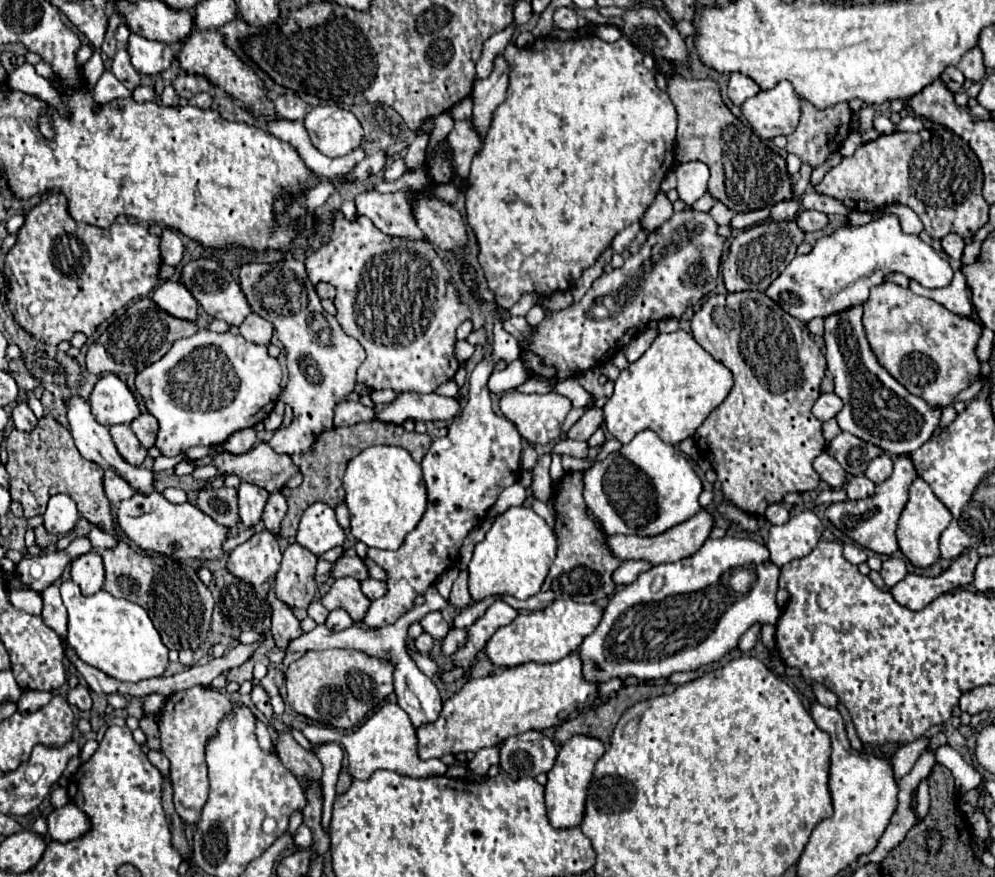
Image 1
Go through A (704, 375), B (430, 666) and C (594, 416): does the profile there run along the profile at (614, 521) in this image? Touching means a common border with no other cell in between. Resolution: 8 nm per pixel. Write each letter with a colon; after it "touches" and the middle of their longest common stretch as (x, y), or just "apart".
A: touches (654, 432)
B: apart
C: apart

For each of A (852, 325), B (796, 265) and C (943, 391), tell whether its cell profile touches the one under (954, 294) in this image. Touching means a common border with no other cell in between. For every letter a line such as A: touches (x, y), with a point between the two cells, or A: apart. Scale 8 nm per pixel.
A: apart
B: touches (932, 288)
C: touches (938, 302)

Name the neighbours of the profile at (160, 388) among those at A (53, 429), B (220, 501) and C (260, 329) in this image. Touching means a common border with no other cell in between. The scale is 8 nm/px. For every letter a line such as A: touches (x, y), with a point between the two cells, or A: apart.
A: apart
B: apart
C: touches (248, 339)

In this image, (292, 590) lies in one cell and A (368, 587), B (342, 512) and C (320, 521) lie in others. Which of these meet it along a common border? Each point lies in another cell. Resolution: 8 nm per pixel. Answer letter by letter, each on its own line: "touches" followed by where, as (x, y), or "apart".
A: apart
B: apart
C: touches (306, 549)

